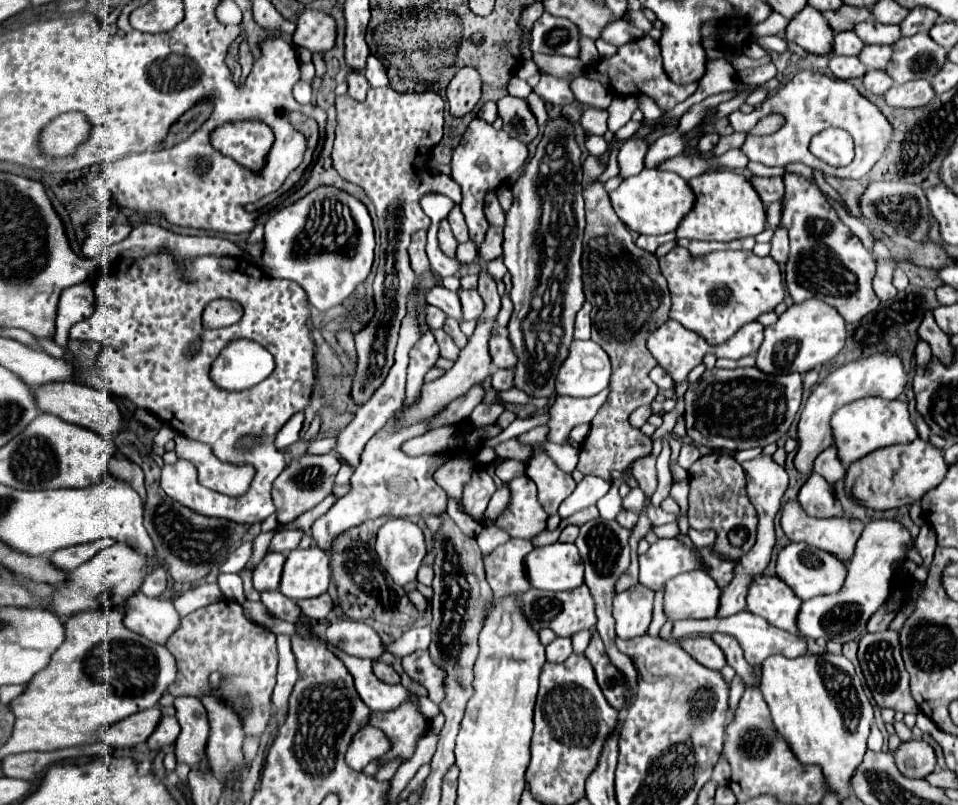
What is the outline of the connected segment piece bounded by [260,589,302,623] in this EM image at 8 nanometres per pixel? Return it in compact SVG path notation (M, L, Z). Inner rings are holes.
M280 589L262 591L260 597L262 597L262 603L266 605L266 609L268 609L274 617L278 617L278 619L282 619L282 621L294 623L294 621L300 619L300 615L302 615L302 611L300 611L300 607L296 605L296 601L284 597L284 595L280 593Z

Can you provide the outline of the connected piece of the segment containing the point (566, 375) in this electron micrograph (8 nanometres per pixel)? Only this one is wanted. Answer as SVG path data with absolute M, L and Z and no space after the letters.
M572 341L570 355L556 379L558 395L592 397L608 387L612 375L610 357L594 341Z

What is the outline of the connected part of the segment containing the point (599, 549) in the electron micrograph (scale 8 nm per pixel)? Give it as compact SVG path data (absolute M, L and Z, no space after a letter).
M594 519L588 521L586 525L580 527L580 535L576 539L576 547L584 559L584 583L590 587L592 597L596 601L596 615L598 615L598 623L596 629L600 633L600 637L604 639L608 657L612 659L612 663L616 663L616 667L620 667L620 671L624 671L624 679L628 679L628 697L634 695L636 691L636 669L632 665L632 661L628 659L628 655L616 651L614 645L614 617L612 617L612 599L616 595L616 581L622 577L622 573L628 569L630 565L630 539L632 531L624 529L618 521L604 521L604 519Z

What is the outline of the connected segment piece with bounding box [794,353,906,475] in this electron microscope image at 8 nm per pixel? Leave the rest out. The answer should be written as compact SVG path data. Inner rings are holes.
M880 353L868 359L858 359L852 361L836 371L832 371L806 399L806 405L800 413L798 421L798 453L794 457L794 467L796 471L810 475L812 473L812 463L822 453L826 447L834 445L832 437L832 427L830 427L830 417L844 405L862 399L862 397L882 397L882 399L896 399L906 385L906 371L900 363L898 355L892 353Z

